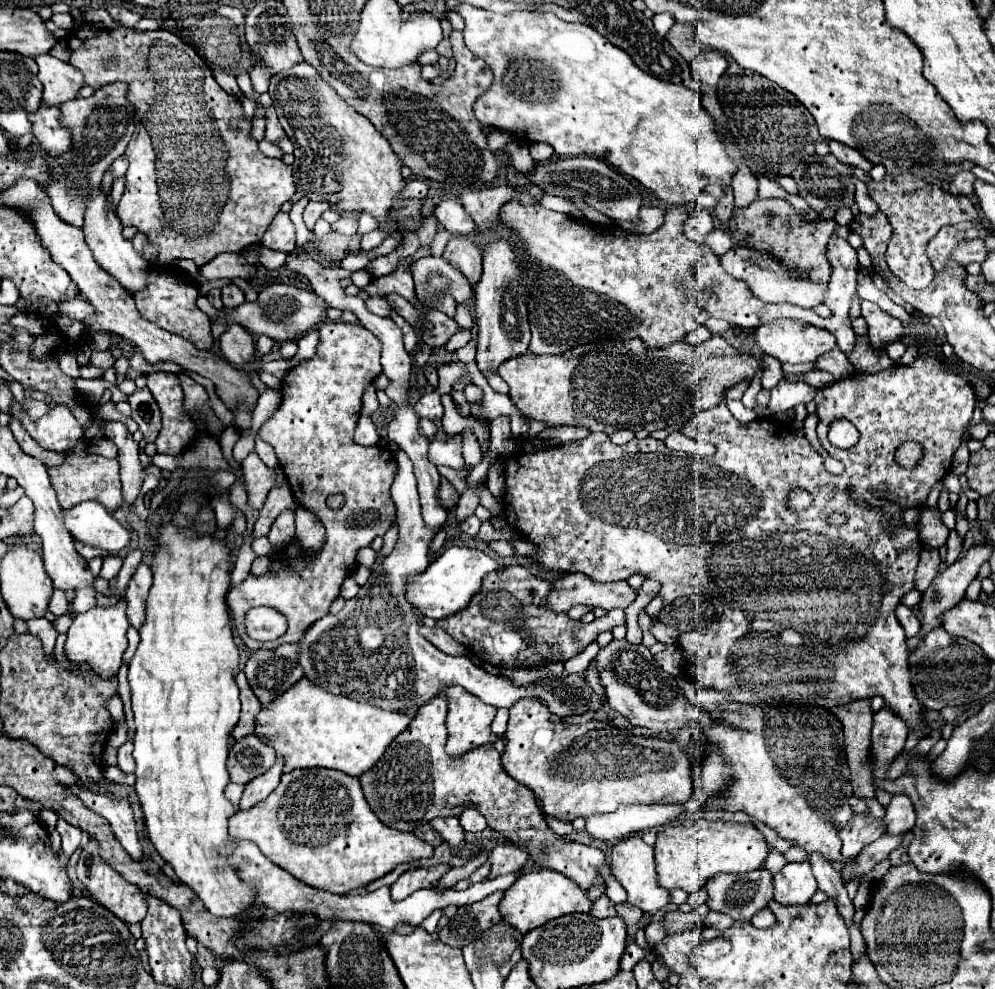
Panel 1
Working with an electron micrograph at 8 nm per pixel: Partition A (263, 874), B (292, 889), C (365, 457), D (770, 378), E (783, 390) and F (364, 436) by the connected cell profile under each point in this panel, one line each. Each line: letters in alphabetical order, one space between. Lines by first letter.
A B
C
D
E
F

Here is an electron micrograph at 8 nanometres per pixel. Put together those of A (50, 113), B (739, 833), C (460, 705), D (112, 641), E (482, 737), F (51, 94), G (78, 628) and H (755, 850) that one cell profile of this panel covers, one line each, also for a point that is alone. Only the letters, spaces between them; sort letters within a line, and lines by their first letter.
A
B H
C E
D G
F

